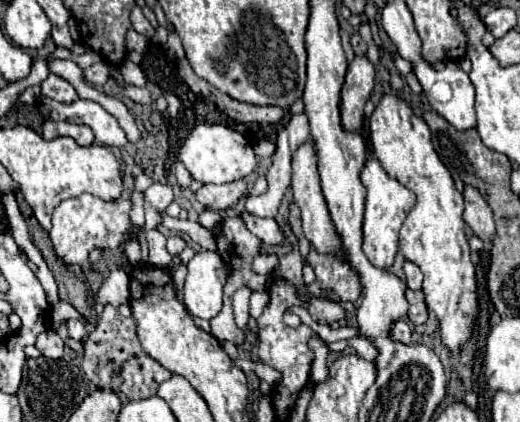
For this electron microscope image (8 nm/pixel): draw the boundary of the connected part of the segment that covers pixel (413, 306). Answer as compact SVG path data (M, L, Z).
M407 289L405 291L405 297L409 301L409 311L407 311L407 319L413 323L413 325L421 325L427 321L427 307L425 307L425 301L423 301L423 291L411 291Z

